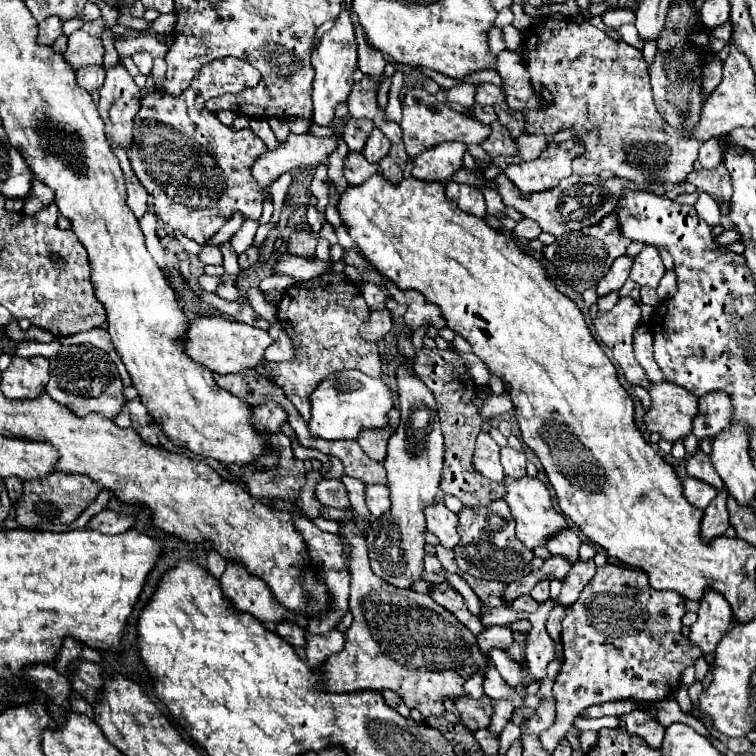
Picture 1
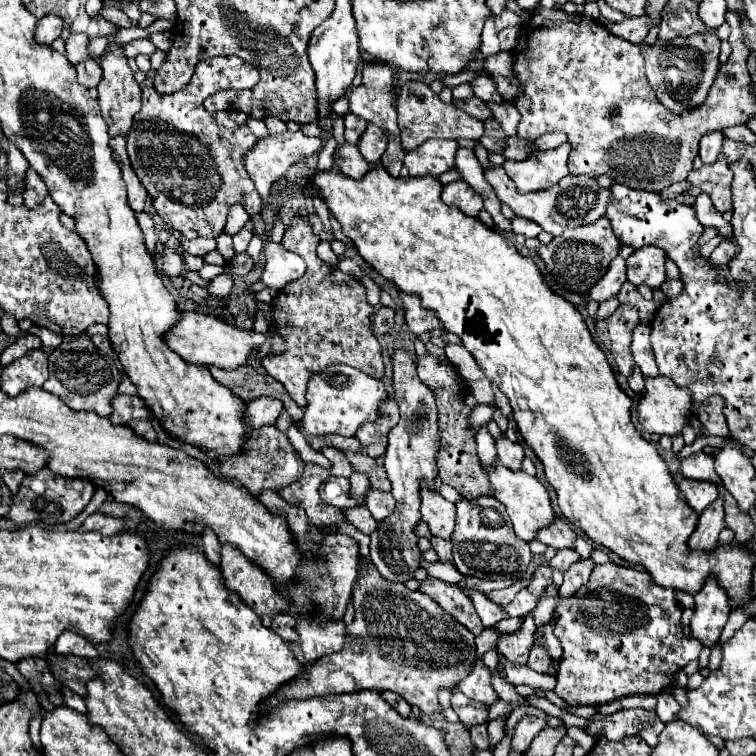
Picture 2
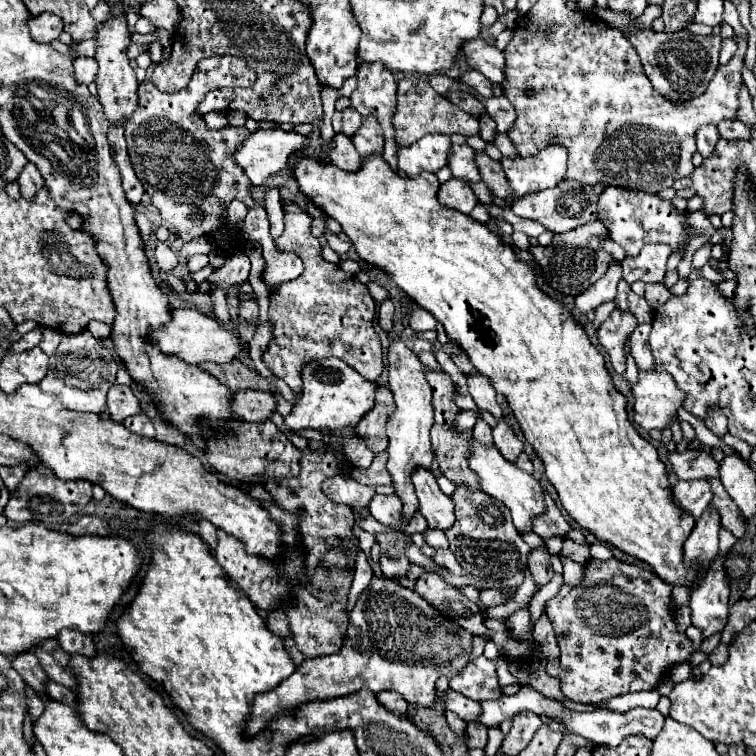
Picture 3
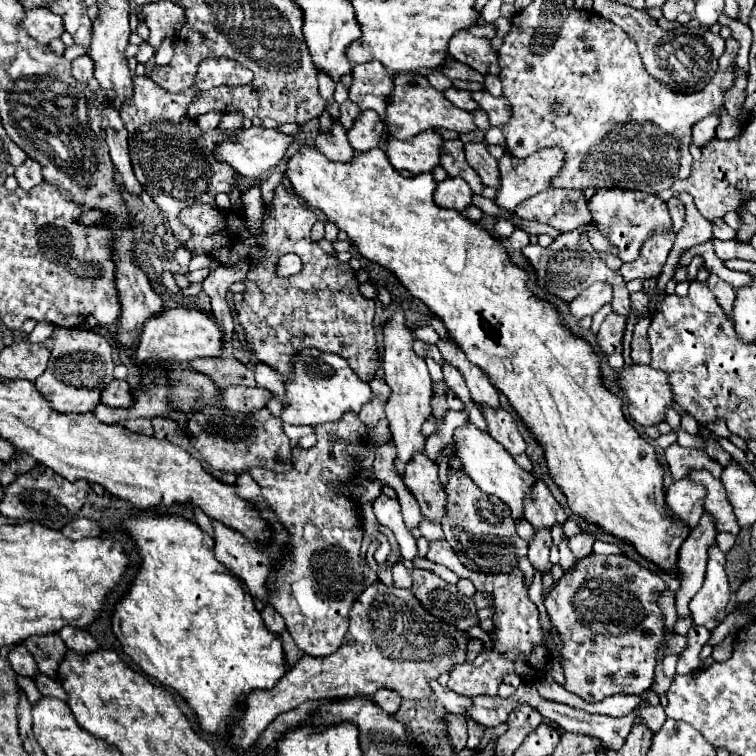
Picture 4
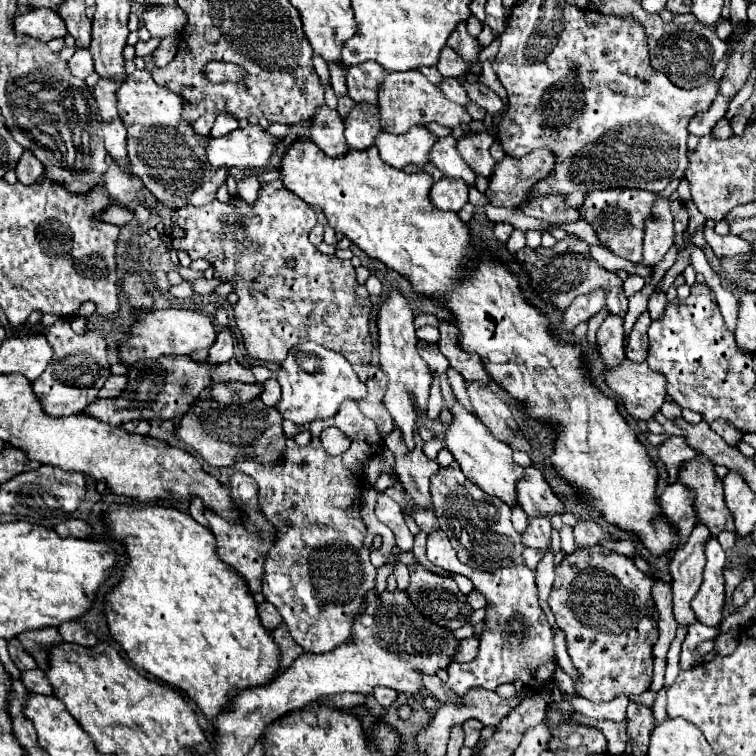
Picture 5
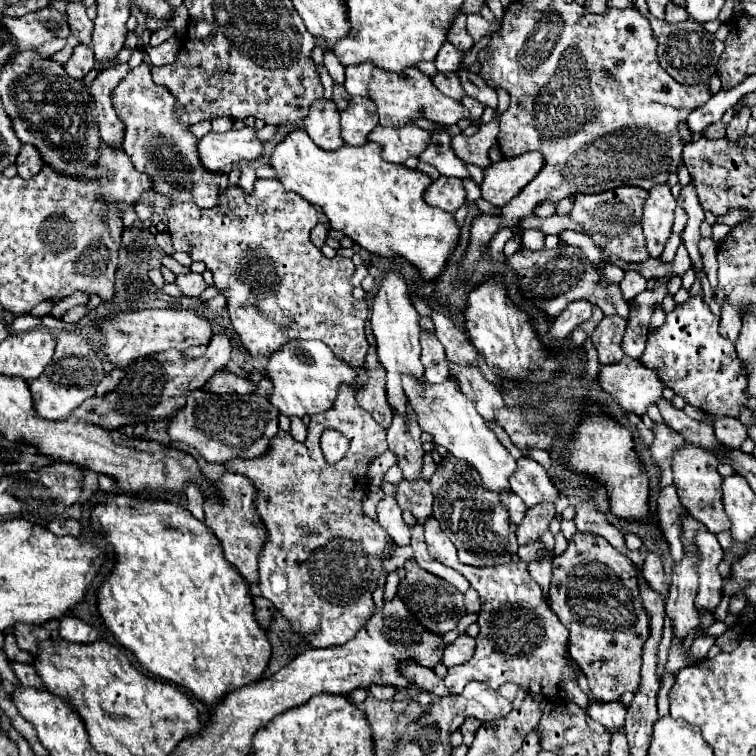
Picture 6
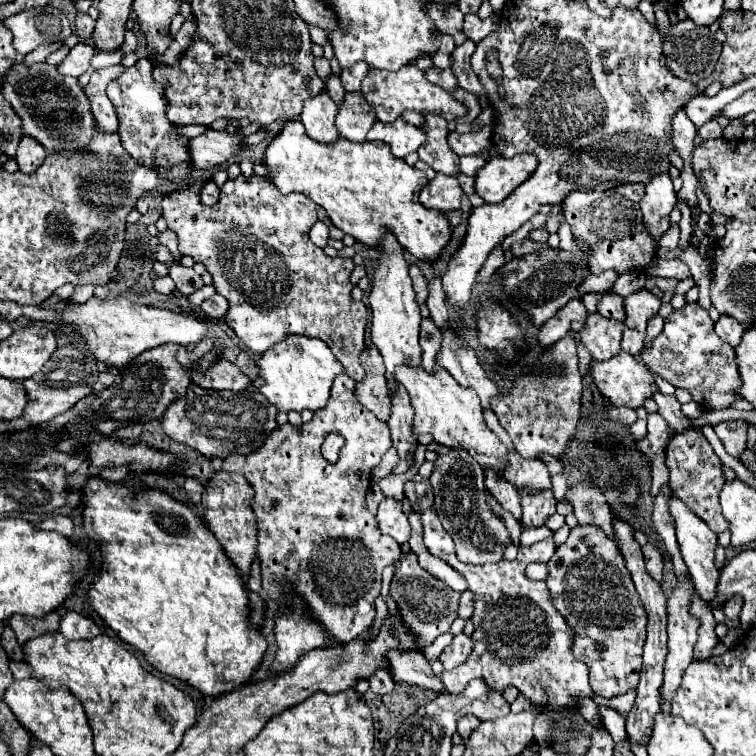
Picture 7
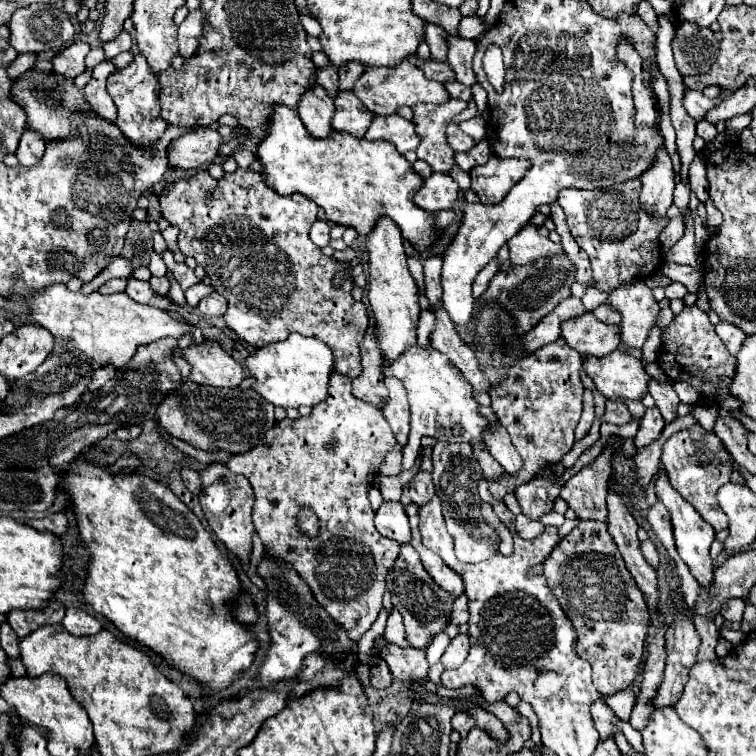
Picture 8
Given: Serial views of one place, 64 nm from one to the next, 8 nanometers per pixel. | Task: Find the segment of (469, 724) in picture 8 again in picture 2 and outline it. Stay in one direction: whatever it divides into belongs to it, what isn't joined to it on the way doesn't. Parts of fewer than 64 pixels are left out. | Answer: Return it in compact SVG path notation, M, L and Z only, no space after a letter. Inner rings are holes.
M478 724L470 728L472 734L472 742L478 750L490 750L490 740L488 740L488 732L486 732L486 724Z

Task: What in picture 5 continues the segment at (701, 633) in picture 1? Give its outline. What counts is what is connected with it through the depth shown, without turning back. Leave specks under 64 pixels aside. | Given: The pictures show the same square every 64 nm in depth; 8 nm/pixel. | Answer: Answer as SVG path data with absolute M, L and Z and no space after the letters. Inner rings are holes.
M716 538L706 542L706 566L704 566L704 582L698 594L692 600L692 610L696 620L706 626L718 626L722 622L722 608L724 608L724 570L726 554Z

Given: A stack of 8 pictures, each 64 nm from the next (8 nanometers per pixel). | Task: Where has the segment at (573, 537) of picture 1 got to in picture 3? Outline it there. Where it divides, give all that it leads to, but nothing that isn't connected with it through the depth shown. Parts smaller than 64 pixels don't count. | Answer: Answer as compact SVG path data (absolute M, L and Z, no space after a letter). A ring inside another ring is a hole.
M546 494L546 504L548 504L548 512L544 512L544 516L540 516L540 520L536 520L534 532L542 540L548 540L548 538L554 538L554 536L566 540L572 526L568 524L568 520L562 516L560 508L554 504L554 500L548 494Z

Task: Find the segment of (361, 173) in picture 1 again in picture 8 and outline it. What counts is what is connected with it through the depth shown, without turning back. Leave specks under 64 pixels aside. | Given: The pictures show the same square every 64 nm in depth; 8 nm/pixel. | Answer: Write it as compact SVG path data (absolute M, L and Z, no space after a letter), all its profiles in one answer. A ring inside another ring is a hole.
M316 84L314 88L310 88L304 98L300 98L300 108L298 116L304 122L306 130L310 132L310 136L314 138L328 138L332 134L332 116L334 116L334 102L332 98L324 92L324 88L320 88L320 84Z

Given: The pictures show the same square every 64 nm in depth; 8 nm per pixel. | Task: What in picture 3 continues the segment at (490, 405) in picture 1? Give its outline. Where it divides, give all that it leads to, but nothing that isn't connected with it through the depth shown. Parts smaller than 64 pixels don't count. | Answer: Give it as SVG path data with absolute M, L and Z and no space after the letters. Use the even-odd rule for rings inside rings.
M464 410L456 416L456 428L460 432L470 432L476 424L476 420L480 418L480 412L478 410Z

